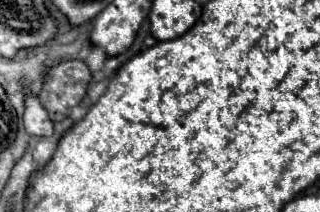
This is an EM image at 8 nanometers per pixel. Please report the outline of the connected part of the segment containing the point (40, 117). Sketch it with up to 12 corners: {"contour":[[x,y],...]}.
{"contour":[[33,95],[25,97],[23,123],[33,137],[51,137],[53,123]]}

